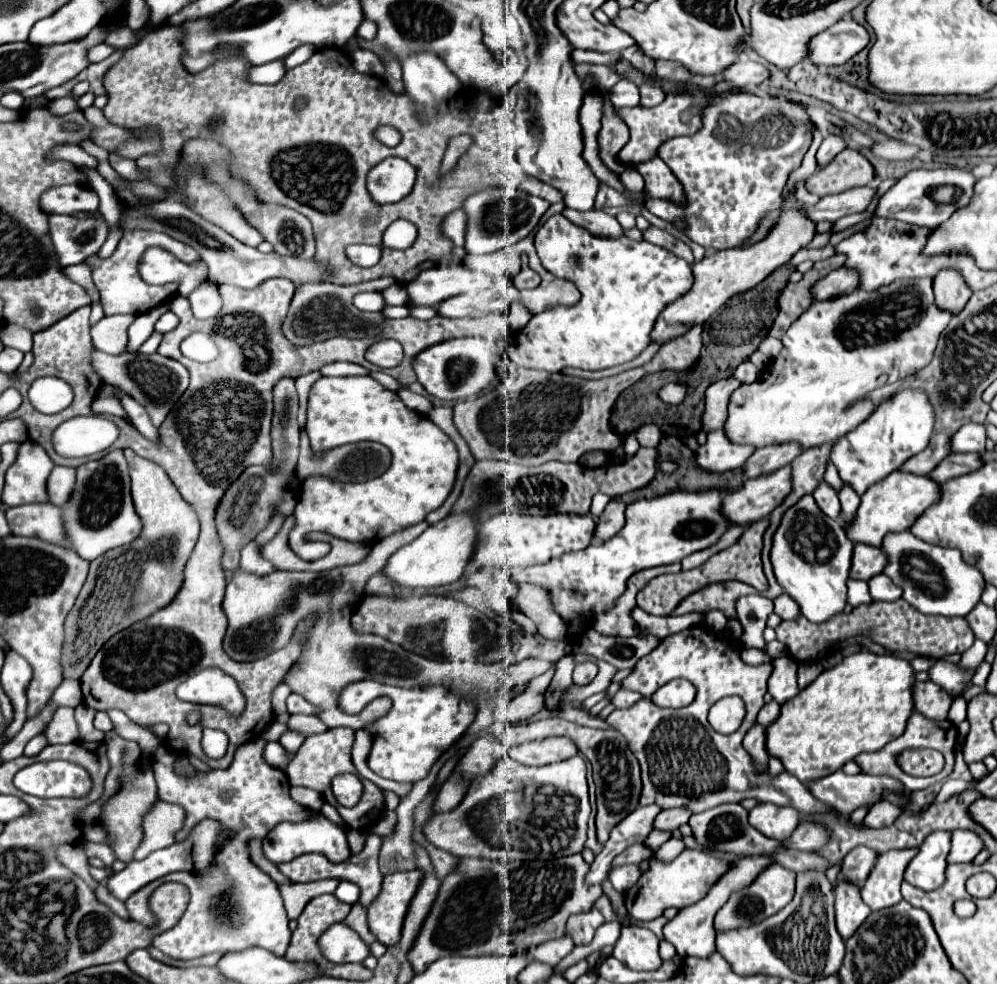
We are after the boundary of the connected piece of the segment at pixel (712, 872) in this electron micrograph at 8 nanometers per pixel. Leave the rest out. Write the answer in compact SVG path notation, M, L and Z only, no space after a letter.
M684 850L670 864L662 864L662 862L652 860L650 870L646 874L642 874L640 880L636 882L636 886L626 892L626 896L624 896L626 910L634 920L640 920L640 922L658 918L670 906L680 910L688 902L698 902L700 898L704 898L706 892L710 890L710 884L722 872L726 872L726 862L714 858L712 854L708 854L704 850Z

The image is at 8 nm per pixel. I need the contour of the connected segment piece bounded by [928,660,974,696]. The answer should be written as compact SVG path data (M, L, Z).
M938 660L930 670L928 676L932 682L942 686L950 696L958 696L964 692L964 684L970 682L974 670L960 670L956 664Z

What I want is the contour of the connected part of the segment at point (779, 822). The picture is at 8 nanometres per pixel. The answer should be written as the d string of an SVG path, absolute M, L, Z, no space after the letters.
M758 804L750 810L750 824L764 836L770 836L776 840L786 840L794 832L798 822L800 822L800 816L790 806Z

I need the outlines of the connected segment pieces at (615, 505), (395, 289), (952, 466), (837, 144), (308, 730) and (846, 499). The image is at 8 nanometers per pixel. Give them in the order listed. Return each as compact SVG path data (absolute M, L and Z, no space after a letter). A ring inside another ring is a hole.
M610 500L608 506L604 508L604 512L596 520L594 538L598 538L598 540L612 538L624 526L624 508L626 508L626 504Z
M392 284L390 288L384 288L382 296L390 306L404 306L408 302L408 294L404 292L402 284Z
M950 454L928 474L928 478L934 482L944 482L954 476L968 474L980 466L980 454Z
M828 134L828 136L824 138L824 142L822 142L822 146L820 146L818 154L816 154L818 170L826 168L826 166L832 162L832 158L834 158L840 150L844 150L844 148L846 148L846 144L844 144L844 140L842 140L842 138Z
M318 714L316 716L290 716L288 728L304 734L306 738L312 736L312 734L322 734L324 730L328 730L328 726L324 724L324 720Z
M844 484L838 492L838 498L840 498L840 504L842 504L842 514L840 514L842 522L852 520L852 516L856 514L856 508L860 504L860 496L856 496L856 492L852 490L850 484Z

